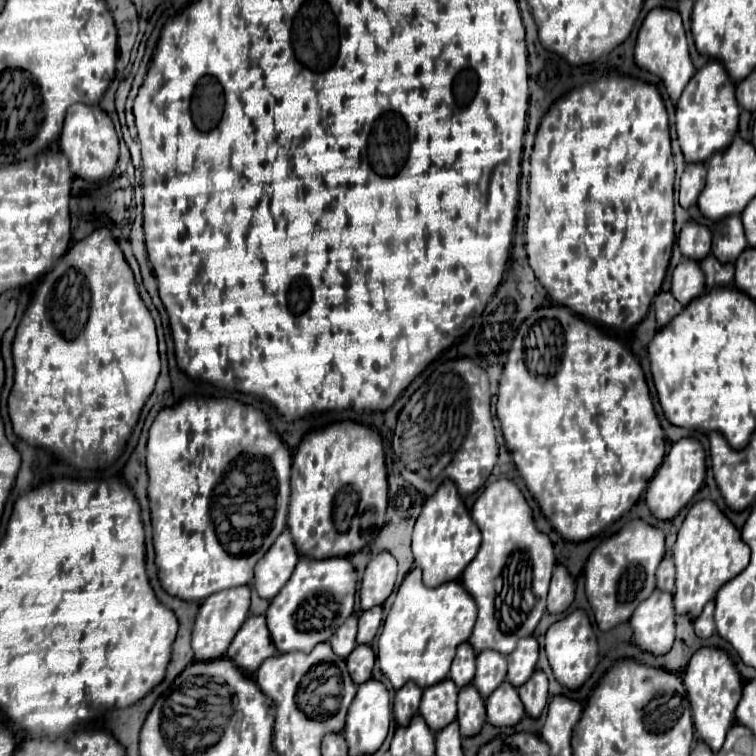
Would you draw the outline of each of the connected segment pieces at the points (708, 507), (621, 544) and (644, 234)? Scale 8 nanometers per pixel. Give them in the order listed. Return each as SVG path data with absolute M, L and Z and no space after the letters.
M701 499L691 505L673 547L673 559L677 567L675 611L679 615L689 613L693 619L701 613L703 605L715 599L717 589L739 575L749 563L749 547L743 543L737 527L725 517L725 513L711 499Z
M631 519L629 523L623 525L623 529L619 533L615 533L613 537L609 537L607 541L603 541L599 547L595 547L585 563L585 593L587 599L591 603L591 609L595 613L595 621L599 625L601 631L607 631L611 627L615 627L621 621L627 621L633 611L637 609L637 605L647 599L653 589L655 589L655 571L661 563L665 555L665 533L659 527L653 527L649 523L645 523L643 519Z
M613 73L613 75L603 75L593 83L585 83L581 87L571 89L569 93L565 93L563 99L559 97L539 123L533 155L531 155L531 177L529 177L529 213L527 213L527 225L525 225L525 249L529 255L529 265L533 267L537 279L547 289L551 299L561 305L567 305L571 311L579 313L581 317L587 317L591 321L597 321L609 327L627 329L637 325L647 315L653 295L663 285L667 265L671 259L671 249L675 243L673 195L675 163L671 153L667 111L665 111L659 87L653 83L645 83L641 79Z

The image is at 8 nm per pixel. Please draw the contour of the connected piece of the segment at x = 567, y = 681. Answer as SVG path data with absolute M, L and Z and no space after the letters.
M575 609L567 617L553 623L545 633L545 651L547 651L549 665L555 673L555 679L569 689L581 687L587 681L587 677L593 673L593 669L599 661L597 639L591 629L591 621L589 621L587 613L583 609Z

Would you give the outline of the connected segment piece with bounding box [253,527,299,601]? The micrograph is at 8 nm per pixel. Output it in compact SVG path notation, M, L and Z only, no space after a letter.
M285 527L285 531L277 537L273 547L265 553L265 559L257 563L253 587L259 593L259 597L271 601L277 595L277 591L281 591L281 587L289 581L297 565L297 559L297 549L293 547L293 539L289 535L289 529Z

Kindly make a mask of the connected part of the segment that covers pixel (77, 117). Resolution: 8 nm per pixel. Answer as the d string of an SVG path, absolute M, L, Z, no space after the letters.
M73 103L67 109L67 117L61 133L61 151L67 155L73 175L83 177L87 181L111 177L119 157L119 137L115 133L111 117L99 105Z

